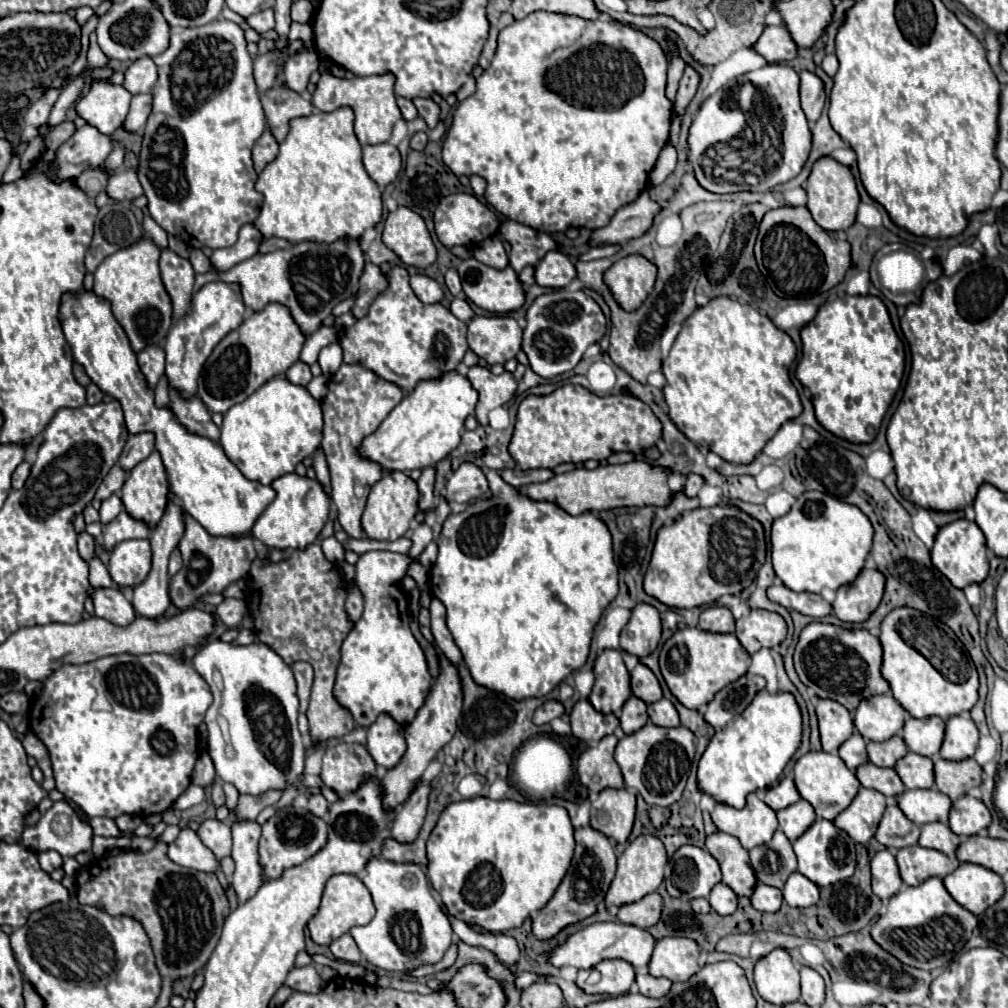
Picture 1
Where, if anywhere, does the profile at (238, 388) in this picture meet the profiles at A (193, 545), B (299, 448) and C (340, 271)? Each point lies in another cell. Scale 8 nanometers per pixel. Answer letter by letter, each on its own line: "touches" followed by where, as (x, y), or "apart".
A: apart
B: touches (252, 393)
C: touches (288, 312)

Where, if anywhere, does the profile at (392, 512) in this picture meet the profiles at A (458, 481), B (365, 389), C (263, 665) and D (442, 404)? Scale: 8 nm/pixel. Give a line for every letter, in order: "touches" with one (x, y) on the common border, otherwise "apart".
A: apart
B: touches (366, 503)
C: apart
D: touches (397, 470)

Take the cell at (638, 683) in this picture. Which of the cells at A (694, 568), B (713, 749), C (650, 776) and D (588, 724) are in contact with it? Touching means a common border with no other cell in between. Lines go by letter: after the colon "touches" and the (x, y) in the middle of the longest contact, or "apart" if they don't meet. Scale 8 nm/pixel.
A: apart
B: apart
C: apart
D: apart

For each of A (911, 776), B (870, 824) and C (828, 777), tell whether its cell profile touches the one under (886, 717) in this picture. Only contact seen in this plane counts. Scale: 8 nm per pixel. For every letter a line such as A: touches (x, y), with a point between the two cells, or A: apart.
A: apart
B: apart
C: apart

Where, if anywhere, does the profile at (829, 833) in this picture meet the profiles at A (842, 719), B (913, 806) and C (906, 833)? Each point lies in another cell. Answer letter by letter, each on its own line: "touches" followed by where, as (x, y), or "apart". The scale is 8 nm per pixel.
A: apart
B: apart
C: apart

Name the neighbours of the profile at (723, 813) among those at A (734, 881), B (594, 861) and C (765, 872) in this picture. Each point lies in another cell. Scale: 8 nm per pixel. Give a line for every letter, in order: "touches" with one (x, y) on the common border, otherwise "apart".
A: touches (734, 836)
B: apart
C: touches (764, 843)

